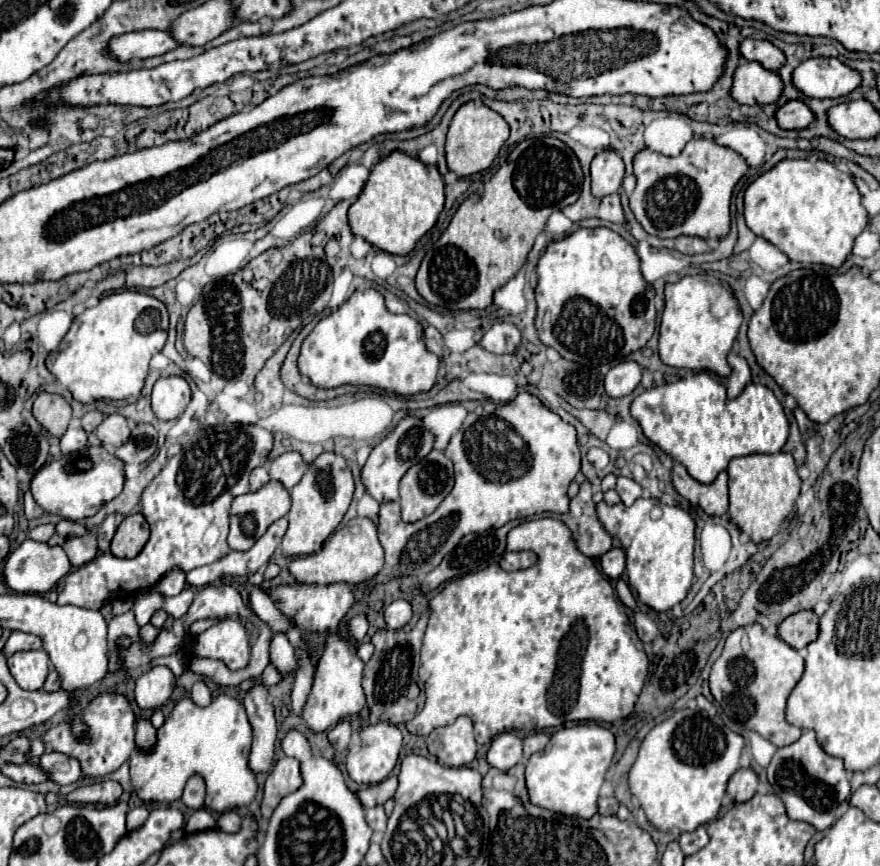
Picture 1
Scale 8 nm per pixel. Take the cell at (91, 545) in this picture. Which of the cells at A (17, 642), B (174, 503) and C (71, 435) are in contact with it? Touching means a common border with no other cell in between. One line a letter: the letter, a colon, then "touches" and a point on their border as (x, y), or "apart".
A: apart
B: touches (86, 562)
C: apart

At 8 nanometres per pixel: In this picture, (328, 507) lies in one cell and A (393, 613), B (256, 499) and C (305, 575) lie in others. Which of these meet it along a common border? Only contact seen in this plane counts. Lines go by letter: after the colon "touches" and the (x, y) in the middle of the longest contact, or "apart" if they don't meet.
A: apart
B: touches (290, 502)
C: touches (318, 550)

